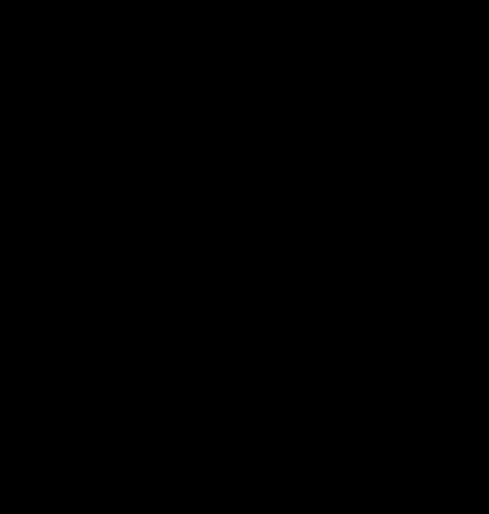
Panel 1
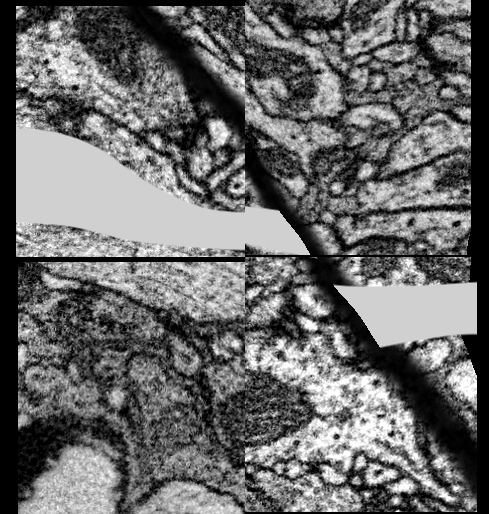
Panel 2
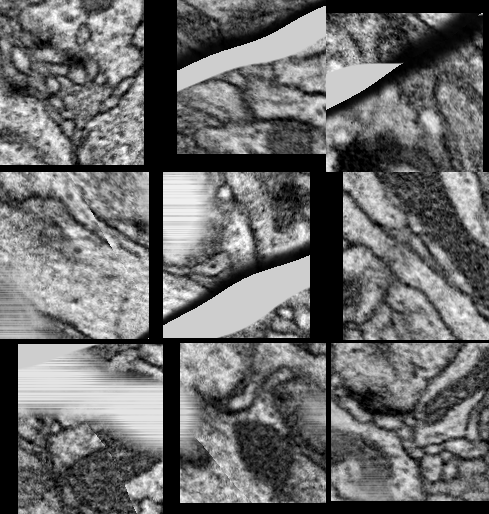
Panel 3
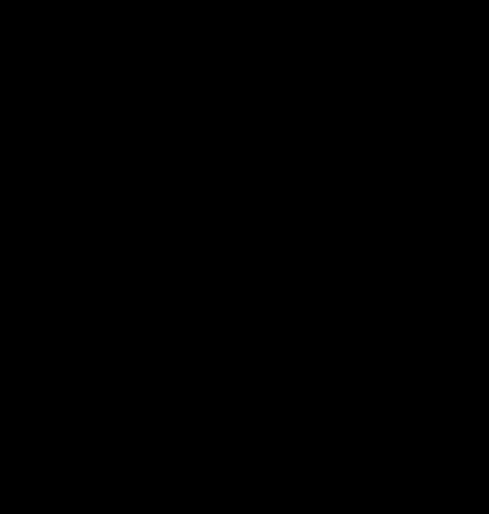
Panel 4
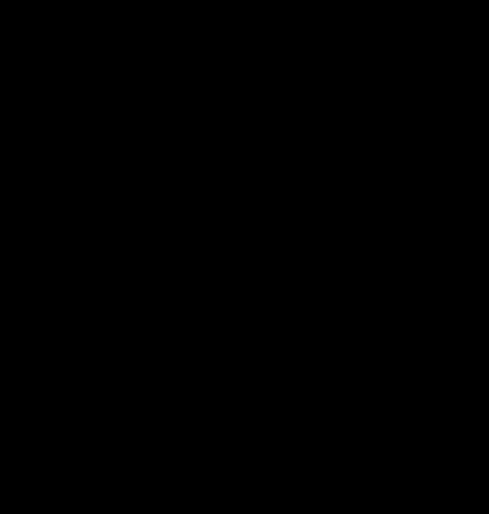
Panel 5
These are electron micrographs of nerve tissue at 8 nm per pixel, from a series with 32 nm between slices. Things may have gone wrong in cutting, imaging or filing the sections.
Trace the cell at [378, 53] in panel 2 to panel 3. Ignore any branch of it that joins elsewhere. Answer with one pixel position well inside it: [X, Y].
[462, 447]

